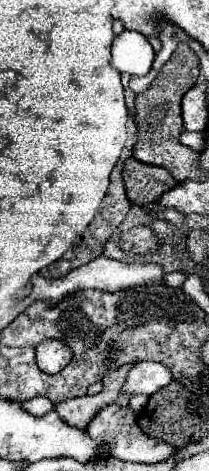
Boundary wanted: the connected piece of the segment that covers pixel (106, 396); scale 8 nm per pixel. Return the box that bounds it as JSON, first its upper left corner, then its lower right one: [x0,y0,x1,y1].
[54,366,130,428]

